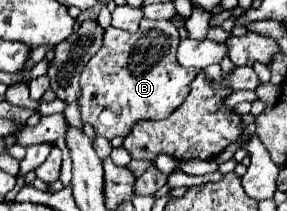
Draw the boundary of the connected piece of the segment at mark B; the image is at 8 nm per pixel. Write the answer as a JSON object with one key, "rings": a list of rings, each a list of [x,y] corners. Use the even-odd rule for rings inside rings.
{"rings":[[[142,19],[140,29],[136,33],[126,33],[116,27],[108,27],[104,31],[104,43],[100,51],[86,63],[82,75],[80,75],[80,95],[78,95],[78,107],[84,123],[90,123],[96,131],[96,135],[106,137],[112,141],[114,137],[126,137],[132,123],[140,119],[164,119],[168,117],[176,107],[182,105],[182,101],[188,95],[190,81],[198,75],[196,69],[186,69],[176,59],[180,37],[178,29],[172,21],[150,21]]]}

